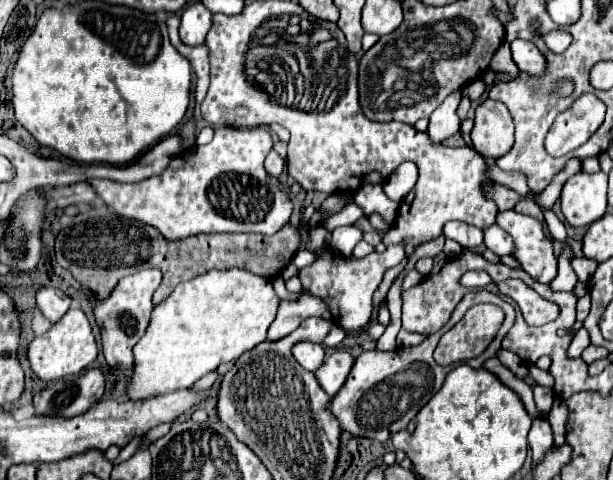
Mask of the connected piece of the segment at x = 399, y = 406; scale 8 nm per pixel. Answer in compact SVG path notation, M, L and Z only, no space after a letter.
M479 290L479 292L469 292L459 306L455 308L451 320L445 324L445 328L441 328L441 332L431 334L425 342L421 342L419 346L411 346L411 348L399 348L393 352L379 352L379 350L371 350L371 352L363 352L355 364L351 374L347 376L345 386L341 386L341 392L337 392L337 396L331 398L329 402L329 412L337 418L341 430L349 432L355 438L369 438L369 440L377 440L377 442L385 442L389 440L395 432L405 430L407 424L417 416L417 412L423 408L423 404L427 400L433 398L433 394L441 388L445 376L449 374L451 368L447 366L439 366L433 360L433 350L437 348L439 338L453 328L463 316L465 312L475 306L475 304L495 304L505 312L505 320L497 332L497 336L493 338L493 342L489 344L489 350L485 350L479 358L473 358L473 368L481 368L485 360L497 356L497 350L501 348L501 340L503 336L509 332L509 328L515 322L515 310L509 302L505 302L503 298L499 298L493 292L487 290Z

